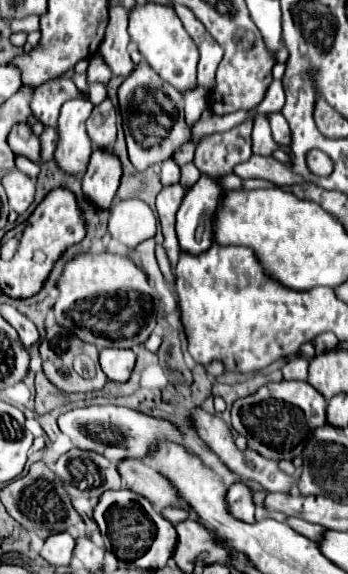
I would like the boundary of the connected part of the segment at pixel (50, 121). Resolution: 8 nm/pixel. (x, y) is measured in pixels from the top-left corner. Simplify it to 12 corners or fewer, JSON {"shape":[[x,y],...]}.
{"shape":[[71,79],[35,89],[31,109],[45,127],[55,127],[65,101],[83,93]]}

